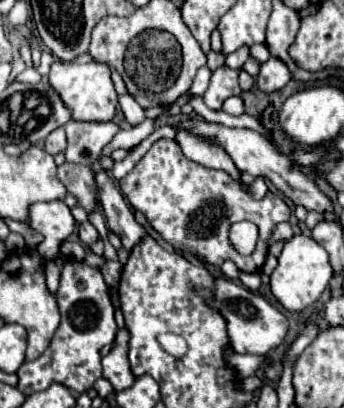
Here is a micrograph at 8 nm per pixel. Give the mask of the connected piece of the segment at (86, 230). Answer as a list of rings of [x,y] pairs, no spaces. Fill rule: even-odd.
[[[85,222],[85,224],[81,224],[81,226],[79,226],[79,238],[81,238],[81,242],[83,242],[83,244],[91,246],[93,242],[97,242],[97,240],[99,240],[99,232],[97,232],[89,222]]]

